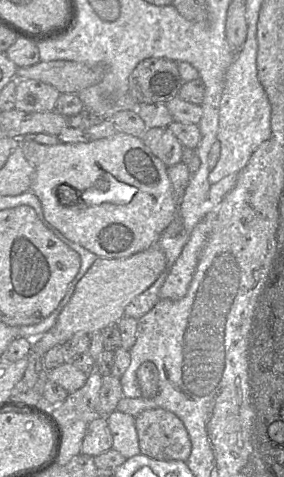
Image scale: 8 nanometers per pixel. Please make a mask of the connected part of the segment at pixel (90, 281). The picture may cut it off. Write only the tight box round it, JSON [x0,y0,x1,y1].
[32,240,166,354]

